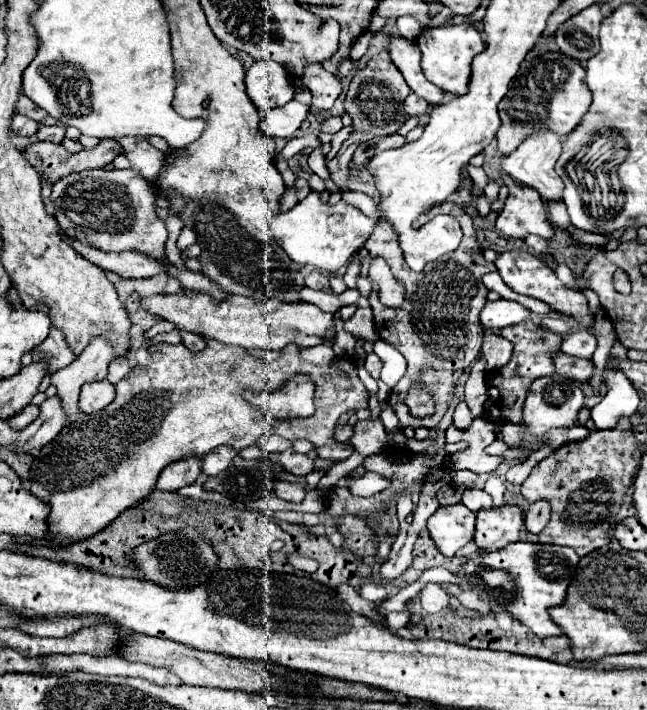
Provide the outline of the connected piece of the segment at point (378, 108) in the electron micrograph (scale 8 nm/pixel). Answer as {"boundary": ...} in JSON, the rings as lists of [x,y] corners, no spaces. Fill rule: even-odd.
{"boundary":[[[386,50],[378,52],[376,56],[372,56],[368,60],[368,64],[354,74],[354,78],[350,82],[350,88],[348,88],[348,94],[346,94],[346,100],[344,100],[346,112],[352,116],[354,132],[342,144],[342,148],[338,150],[338,154],[328,162],[328,170],[330,170],[332,180],[336,184],[346,186],[346,180],[350,178],[348,164],[352,160],[354,150],[360,144],[364,144],[366,140],[372,140],[372,138],[382,138],[382,136],[396,134],[402,128],[402,124],[408,120],[408,116],[406,116],[404,108],[402,108],[402,102],[406,100],[408,94],[410,94],[410,88],[408,88],[404,76],[400,74],[400,70],[390,60],[390,56],[388,56]]]}

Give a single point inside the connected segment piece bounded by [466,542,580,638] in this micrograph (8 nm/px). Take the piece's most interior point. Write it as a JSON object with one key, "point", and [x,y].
{"point":[542,573]}

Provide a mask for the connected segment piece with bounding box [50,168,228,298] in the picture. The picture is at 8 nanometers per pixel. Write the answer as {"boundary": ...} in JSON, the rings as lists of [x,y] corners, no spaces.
{"boundary":[[[136,168],[126,170],[84,170],[80,174],[70,174],[54,184],[52,188],[52,204],[56,206],[54,218],[60,228],[72,240],[78,240],[86,246],[104,250],[104,252],[140,252],[154,260],[160,260],[166,266],[166,274],[174,276],[184,288],[210,292],[214,298],[226,298],[220,288],[214,288],[208,278],[198,272],[178,270],[166,258],[166,240],[168,230],[164,222],[156,214],[156,186],[148,182]]]}

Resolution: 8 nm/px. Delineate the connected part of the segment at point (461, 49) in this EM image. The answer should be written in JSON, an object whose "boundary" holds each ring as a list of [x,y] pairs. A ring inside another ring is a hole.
{"boundary":[[[470,24],[424,28],[424,32],[418,36],[416,44],[420,46],[420,52],[422,52],[422,72],[424,72],[424,76],[432,84],[442,88],[444,92],[450,92],[454,96],[462,96],[468,90],[468,76],[472,72],[472,68],[470,68],[472,58],[476,54],[484,52],[482,34]]]}

